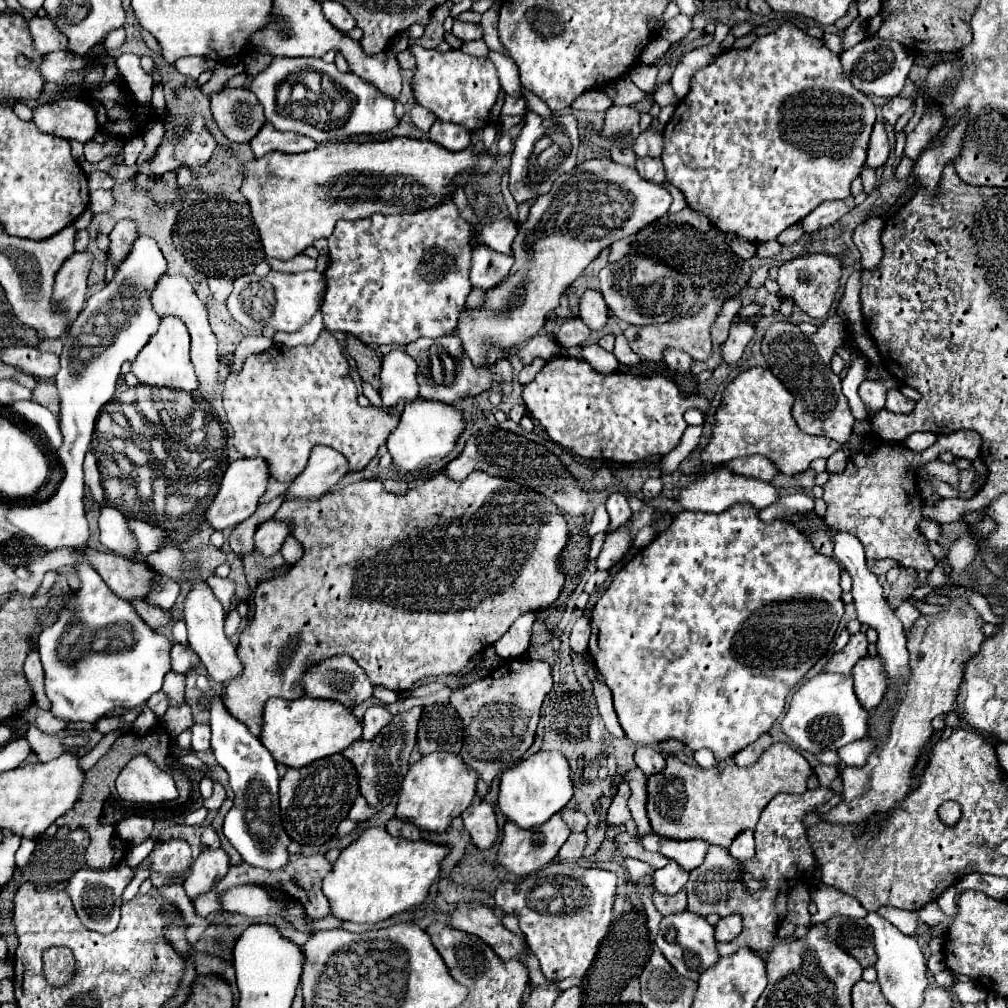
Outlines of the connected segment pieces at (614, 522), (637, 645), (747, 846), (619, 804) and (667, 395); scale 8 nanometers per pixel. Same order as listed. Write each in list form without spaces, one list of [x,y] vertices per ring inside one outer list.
[[[611,492],[611,496],[607,498],[607,512],[611,516],[609,532],[623,526],[631,518],[631,508],[629,508],[627,496],[623,492]]]
[[[735,504],[721,514],[701,514],[701,512],[679,512],[671,526],[663,530],[649,546],[645,546],[611,582],[605,594],[593,608],[591,614],[591,638],[589,638],[589,656],[595,662],[597,672],[603,682],[613,692],[615,712],[627,734],[637,744],[659,744],[665,740],[679,740],[693,752],[699,748],[709,748],[719,762],[731,760],[739,750],[753,744],[771,724],[779,718],[785,706],[785,698],[791,688],[815,666],[815,662],[827,652],[837,624],[843,616],[843,600],[839,586],[841,566],[835,558],[819,554],[813,544],[787,520],[763,522],[759,510],[751,504]]]
[[[743,830],[739,832],[731,846],[729,846],[729,852],[739,858],[739,860],[749,860],[755,856],[755,842],[753,842],[753,830]]]
[[[621,782],[617,794],[607,810],[607,824],[609,826],[621,826],[631,818],[631,812],[627,808],[627,798],[629,798],[629,786],[625,782]]]
[[[569,356],[551,358],[545,368],[529,384],[523,386],[523,402],[529,414],[547,430],[549,438],[561,444],[565,450],[583,458],[607,458],[623,464],[641,462],[649,456],[669,454],[679,444],[679,438],[687,428],[683,414],[689,408],[699,408],[701,412],[709,408],[709,400],[705,400],[703,396],[683,398],[679,394],[679,388],[665,376],[639,378],[619,372],[599,374],[585,360]]]

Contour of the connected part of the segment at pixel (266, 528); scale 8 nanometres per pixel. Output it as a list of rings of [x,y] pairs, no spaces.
[[[267,520],[265,524],[261,524],[255,532],[255,544],[253,544],[253,552],[261,554],[261,556],[273,556],[279,552],[285,536],[289,536],[289,528],[287,524],[281,524],[281,522],[273,522],[273,520]]]

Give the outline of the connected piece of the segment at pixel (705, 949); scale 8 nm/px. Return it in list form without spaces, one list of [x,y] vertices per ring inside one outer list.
[[[683,910],[677,914],[669,914],[661,920],[659,926],[659,934],[657,934],[657,946],[661,948],[663,956],[669,960],[669,964],[685,978],[697,980],[701,976],[701,972],[705,972],[707,968],[711,968],[719,956],[715,950],[715,938],[713,938],[713,926],[709,926],[705,922],[705,918]]]

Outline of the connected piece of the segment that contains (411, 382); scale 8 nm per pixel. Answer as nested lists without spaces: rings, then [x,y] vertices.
[[[391,350],[387,356],[383,356],[383,366],[379,374],[381,402],[385,406],[393,406],[399,398],[411,400],[419,396],[415,376],[417,376],[417,364],[407,352]]]

